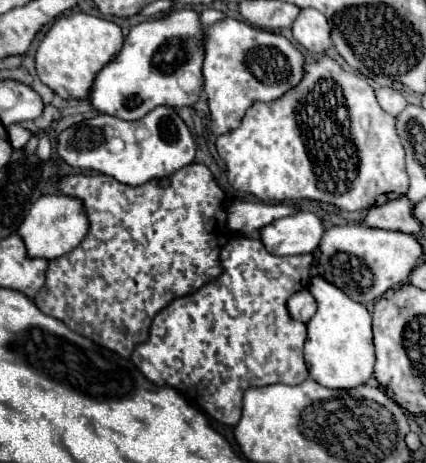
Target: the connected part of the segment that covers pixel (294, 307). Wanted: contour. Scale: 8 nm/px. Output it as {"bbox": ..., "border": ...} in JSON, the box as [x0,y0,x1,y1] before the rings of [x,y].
{"bbox":[287,289,317,323],"border":[[[301,289],[301,291],[297,291],[297,295],[293,295],[289,299],[287,309],[289,309],[291,317],[307,323],[317,311],[317,301],[313,299],[313,295],[307,289]]]}

